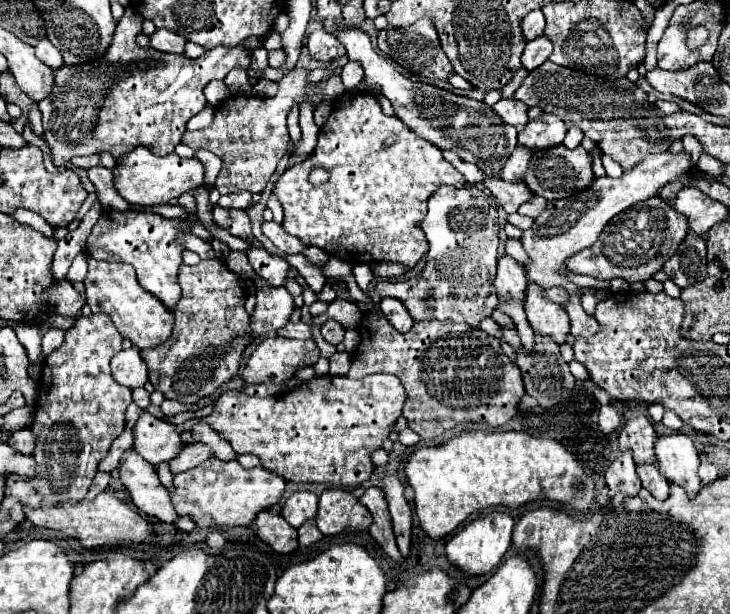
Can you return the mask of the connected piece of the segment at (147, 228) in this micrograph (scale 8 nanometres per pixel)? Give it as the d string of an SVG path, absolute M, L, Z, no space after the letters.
M112 211L102 213L96 221L86 251L96 261L122 261L130 263L136 269L138 283L158 297L168 309L172 309L180 299L180 285L178 285L178 267L182 265L182 251L184 245L178 243L178 237L190 233L188 219L164 219L154 213L142 211Z

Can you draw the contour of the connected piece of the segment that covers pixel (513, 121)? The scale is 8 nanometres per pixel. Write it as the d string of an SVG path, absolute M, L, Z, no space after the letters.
M500 99L494 107L492 107L502 119L504 123L516 127L518 131L522 131L528 125L528 107L524 103L518 103L516 99Z

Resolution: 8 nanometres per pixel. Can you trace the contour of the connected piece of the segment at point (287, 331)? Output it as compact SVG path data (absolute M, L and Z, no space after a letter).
M304 321L298 323L288 323L286 327L278 329L280 337L290 337L290 339L312 339L312 329Z

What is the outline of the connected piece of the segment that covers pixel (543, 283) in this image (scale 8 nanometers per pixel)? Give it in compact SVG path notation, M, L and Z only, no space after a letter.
M666 151L662 155L650 155L650 159L644 159L640 163L640 167L632 167L630 171L624 171L624 175L620 179L596 177L594 183L586 191L582 191L574 197L568 197L568 199L550 201L546 205L546 211L520 237L520 243L526 249L528 259L530 259L530 263L526 265L528 279L544 289L561 286L568 293L574 291L574 295L578 295L578 297L582 297L588 291L594 291L598 301L608 299L610 293L606 289L578 287L576 283L572 283L566 275L566 259L576 255L578 251L594 245L600 231L614 215L626 211L628 207L632 207L638 201L646 201L646 199L654 197L658 189L662 189L666 183L670 183L670 179L676 179L678 175L688 173L690 167L692 167L692 163L690 163L686 151L676 153L676 155Z

